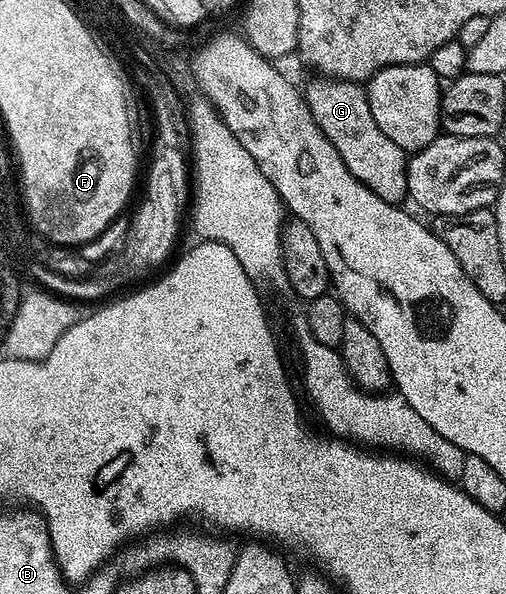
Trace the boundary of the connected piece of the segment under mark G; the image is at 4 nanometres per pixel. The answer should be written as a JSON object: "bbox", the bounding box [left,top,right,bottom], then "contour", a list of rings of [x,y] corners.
{"bbox":[304,78,408,205],"contour":[[[316,78],[309,85],[304,85],[305,104],[311,110],[311,118],[323,130],[327,142],[339,150],[343,166],[359,178],[383,202],[400,205],[408,197],[407,190],[407,153],[375,123],[369,105],[369,93],[360,83],[336,78]]]}

